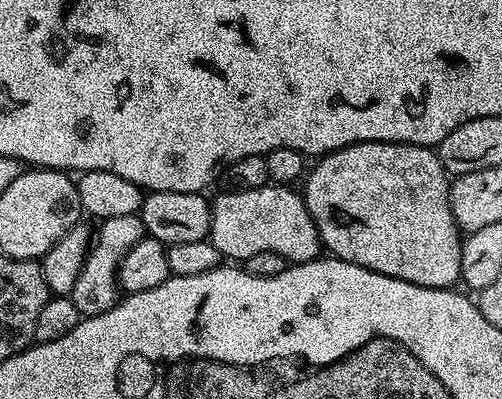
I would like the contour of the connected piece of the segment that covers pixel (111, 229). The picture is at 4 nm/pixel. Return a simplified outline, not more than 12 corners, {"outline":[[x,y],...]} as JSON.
{"outline":[[140,214],[100,220],[71,296],[82,317],[119,302],[117,270]]}

